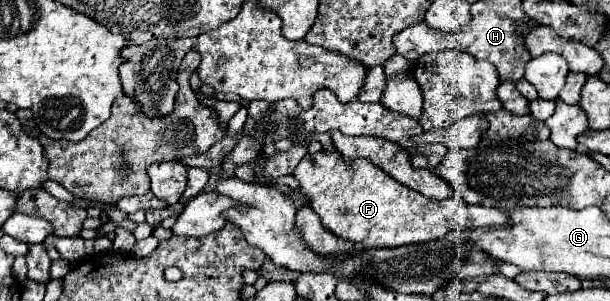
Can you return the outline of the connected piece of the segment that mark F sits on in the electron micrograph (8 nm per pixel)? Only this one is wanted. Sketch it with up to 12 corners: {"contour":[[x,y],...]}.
{"contour":[[307,154],[299,192],[365,248],[509,222],[457,194],[425,198],[369,160]]}

